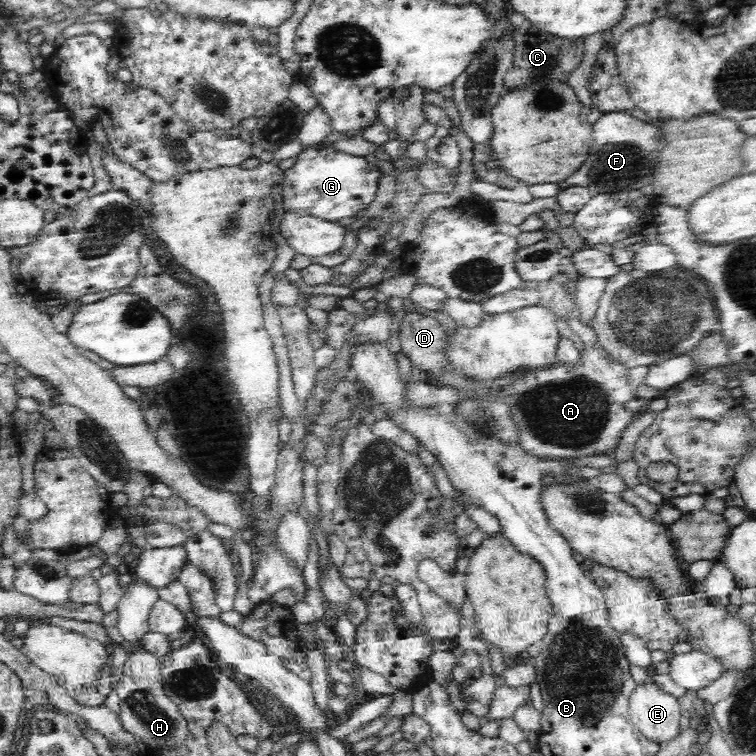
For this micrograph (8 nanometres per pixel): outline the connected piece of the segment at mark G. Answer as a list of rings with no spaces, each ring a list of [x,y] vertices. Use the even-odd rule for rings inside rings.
[[[332,144],[312,146],[296,156],[296,162],[286,172],[282,187],[284,210],[312,215],[330,222],[355,216],[368,208],[379,188],[380,170],[366,158],[352,156],[334,149]]]

